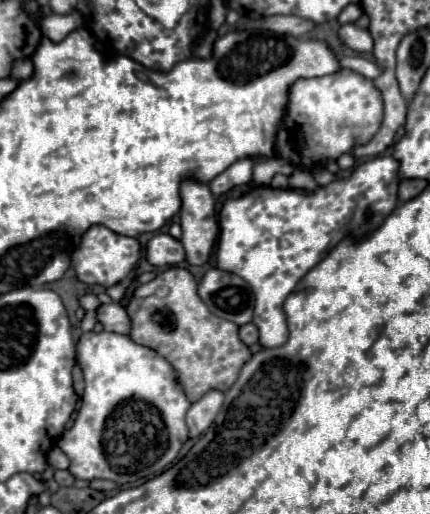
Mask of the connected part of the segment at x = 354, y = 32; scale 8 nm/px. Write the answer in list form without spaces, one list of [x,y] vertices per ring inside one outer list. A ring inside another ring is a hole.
[[[346,23],[340,27],[340,39],[354,51],[358,53],[366,53],[372,51],[372,35],[368,29],[360,29],[354,23]]]

